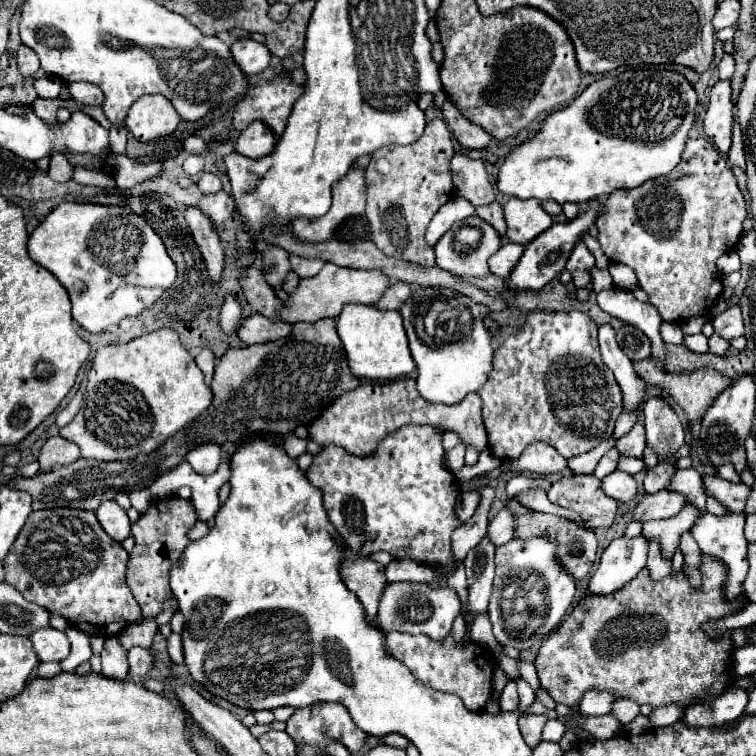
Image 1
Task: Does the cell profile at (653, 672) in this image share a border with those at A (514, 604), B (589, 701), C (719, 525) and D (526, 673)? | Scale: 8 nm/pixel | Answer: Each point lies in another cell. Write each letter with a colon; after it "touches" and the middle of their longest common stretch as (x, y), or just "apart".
A: touches (553, 630)
B: touches (596, 691)
C: touches (725, 584)
D: touches (536, 673)

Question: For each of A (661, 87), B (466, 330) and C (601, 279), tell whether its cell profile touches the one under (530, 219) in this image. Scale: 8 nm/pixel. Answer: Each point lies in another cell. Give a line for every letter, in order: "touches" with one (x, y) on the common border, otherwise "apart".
A: touches (526, 199)
B: apart
C: apart

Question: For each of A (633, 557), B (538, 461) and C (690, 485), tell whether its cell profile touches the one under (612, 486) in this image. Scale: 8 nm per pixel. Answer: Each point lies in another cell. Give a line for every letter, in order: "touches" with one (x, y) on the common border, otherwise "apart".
A: apart
B: apart
C: apart

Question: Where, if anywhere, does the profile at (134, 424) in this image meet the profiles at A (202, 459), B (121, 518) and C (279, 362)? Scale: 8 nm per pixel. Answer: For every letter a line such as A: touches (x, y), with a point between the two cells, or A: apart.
A: apart
B: apart
C: touches (162, 444)

